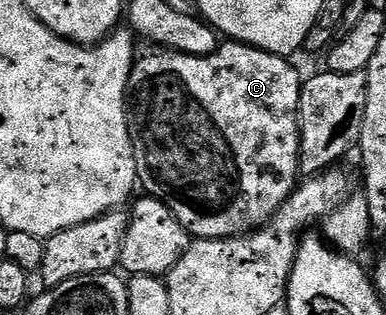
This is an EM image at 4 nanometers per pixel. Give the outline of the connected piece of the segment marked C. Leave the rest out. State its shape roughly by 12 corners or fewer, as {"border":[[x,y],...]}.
{"border":[[224,41],[140,53],[138,185],[192,239],[300,185],[304,79]]}

